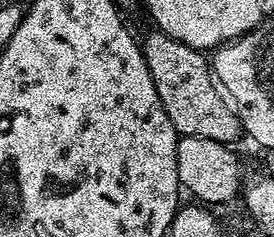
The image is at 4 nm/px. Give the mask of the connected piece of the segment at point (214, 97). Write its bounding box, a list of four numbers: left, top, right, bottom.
[141,29,243,145]

